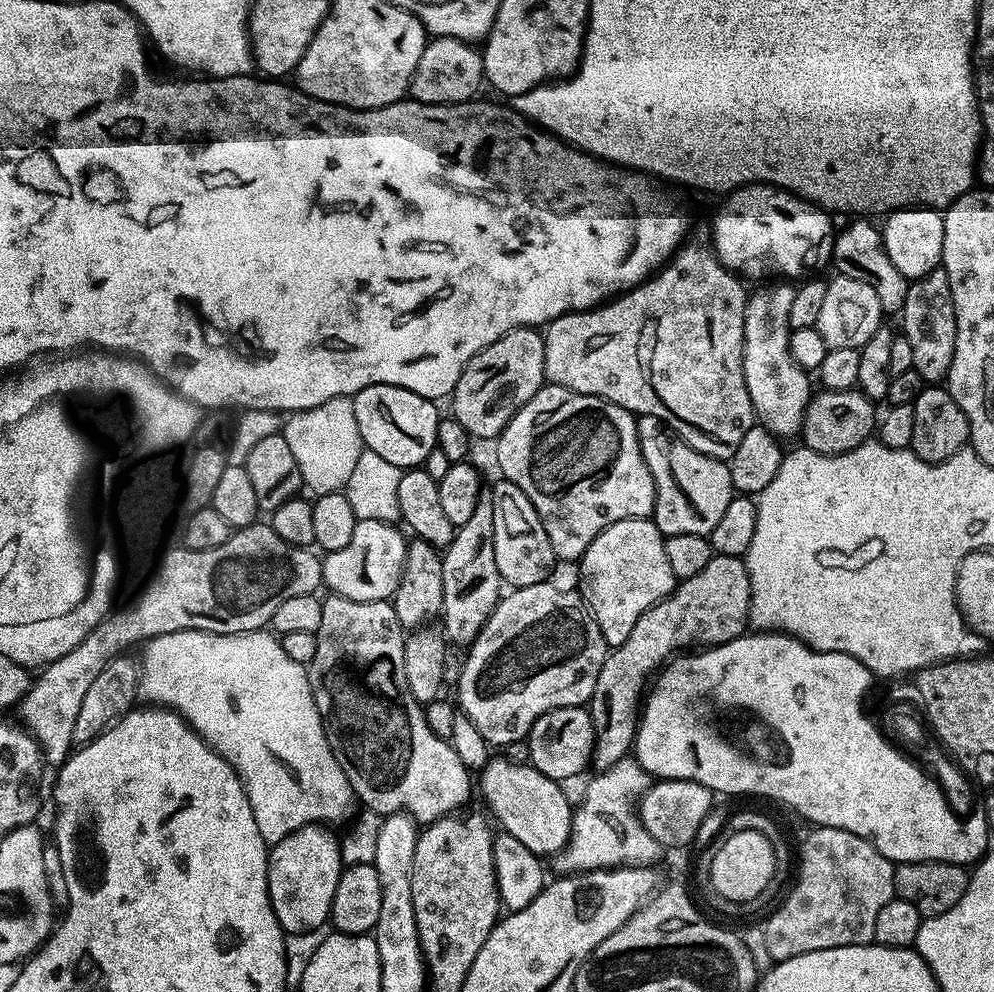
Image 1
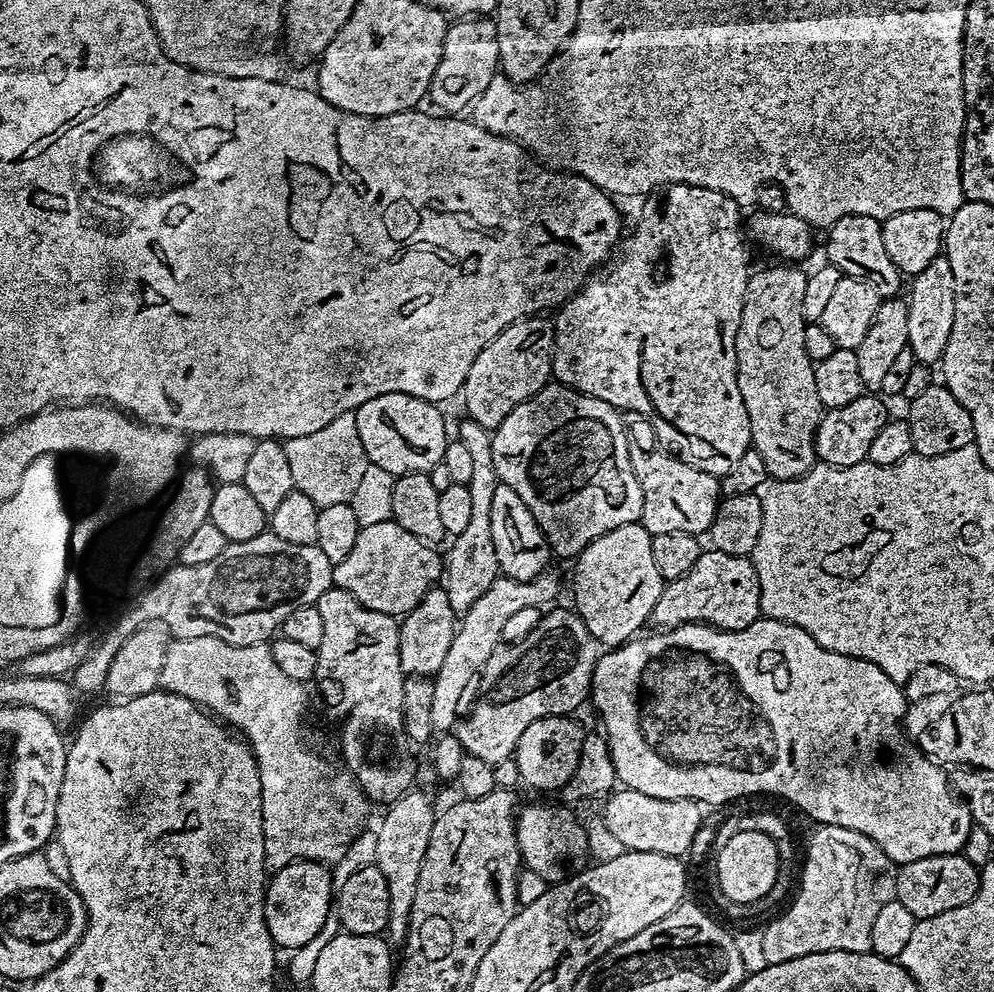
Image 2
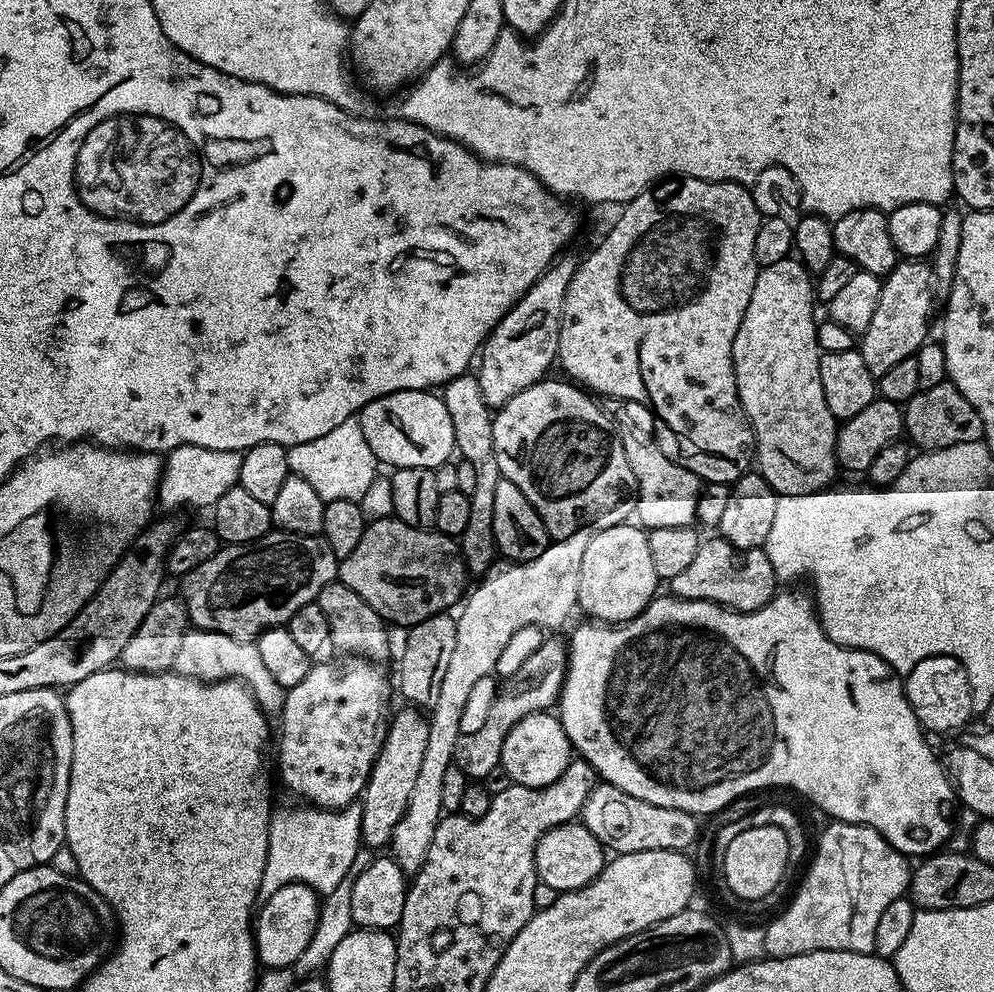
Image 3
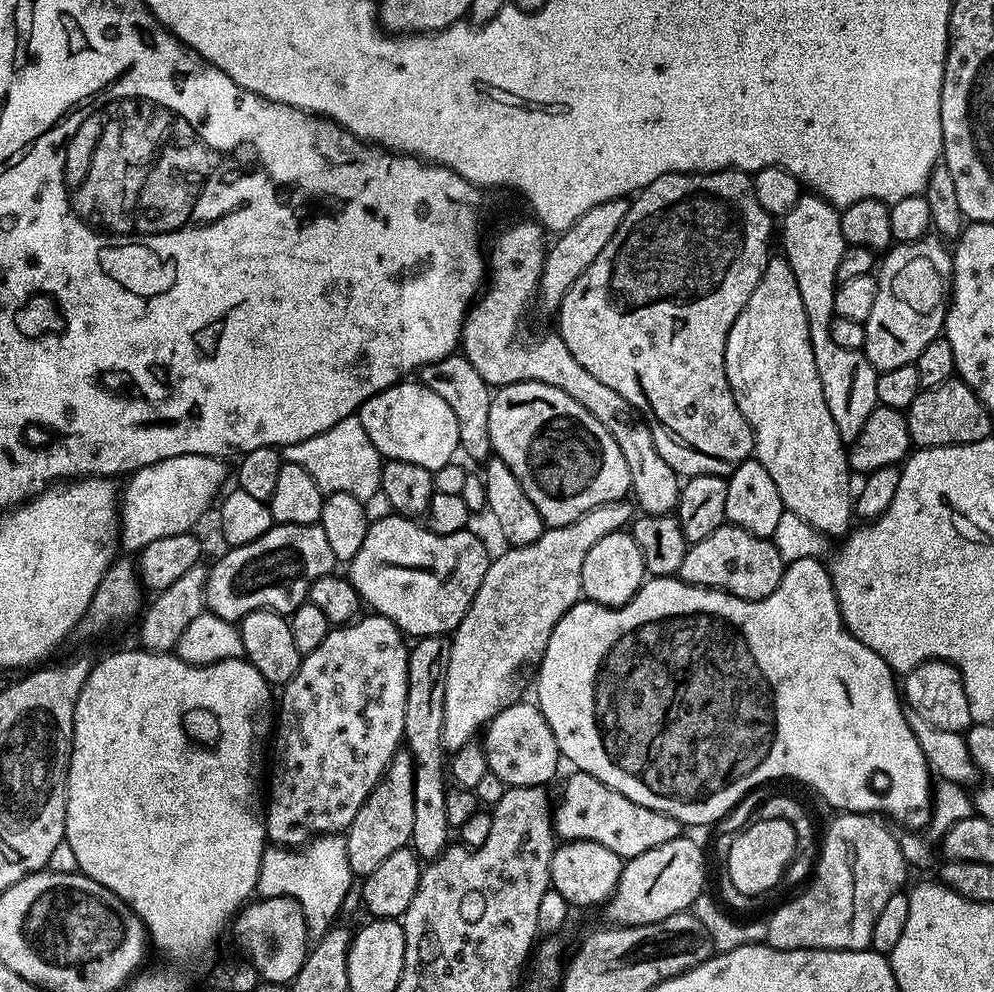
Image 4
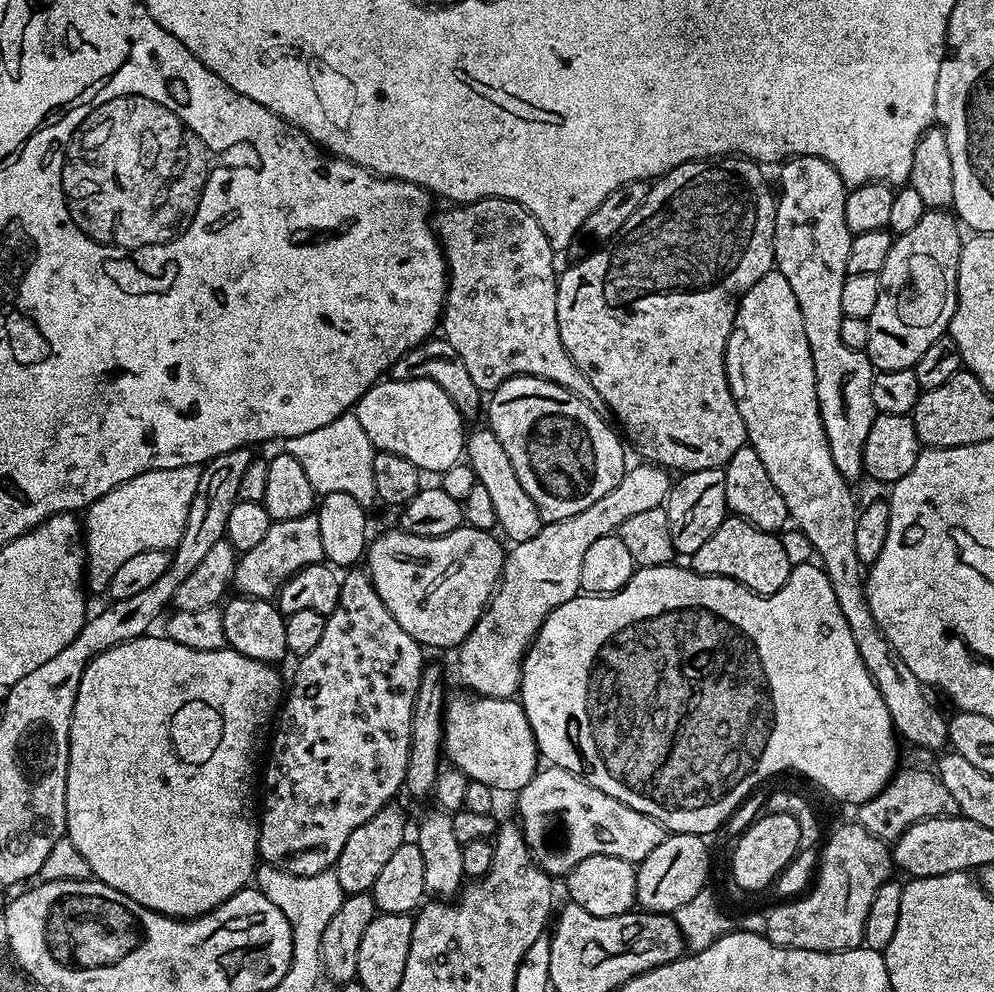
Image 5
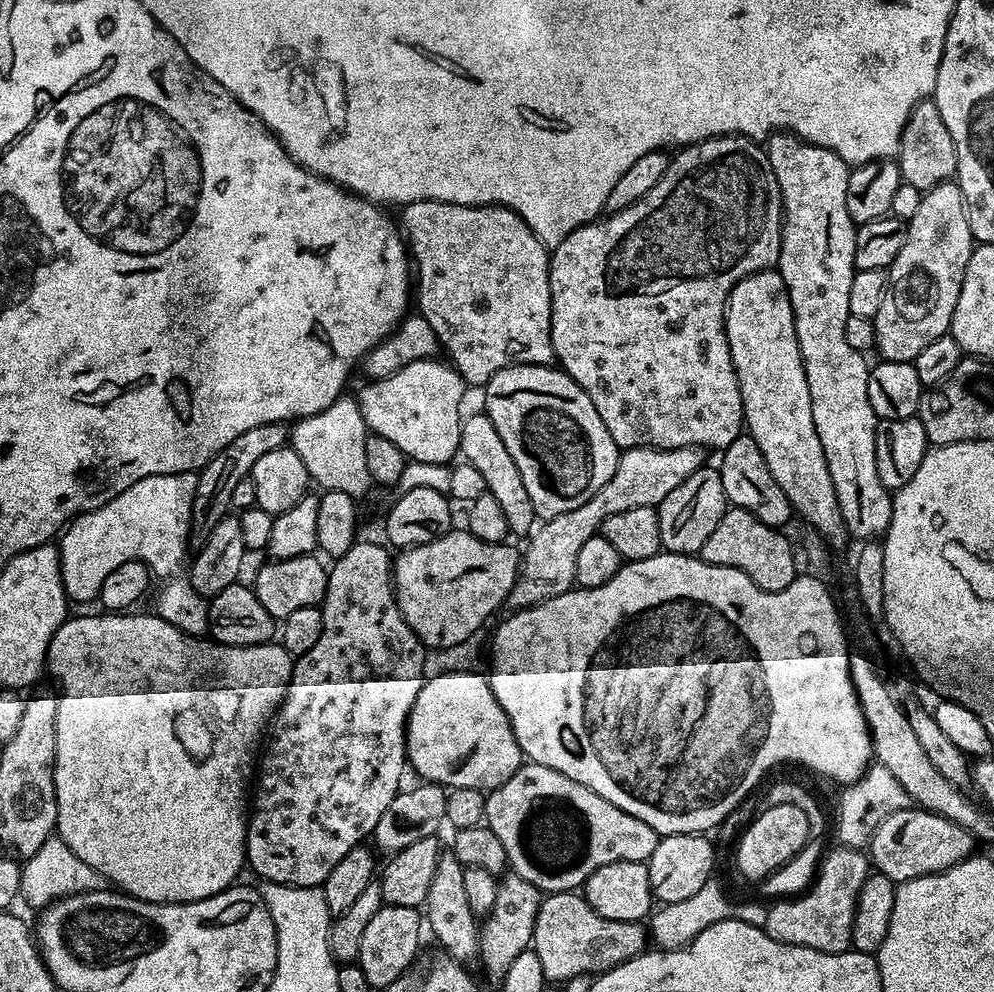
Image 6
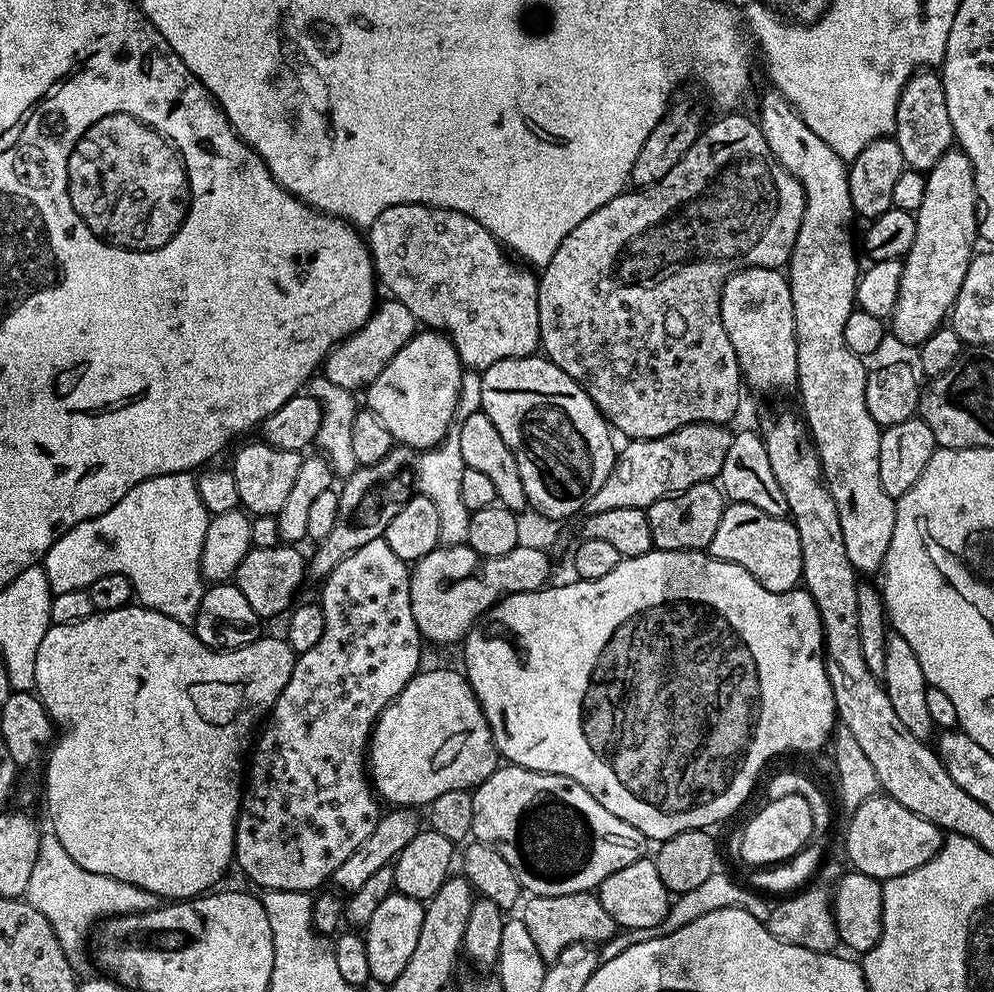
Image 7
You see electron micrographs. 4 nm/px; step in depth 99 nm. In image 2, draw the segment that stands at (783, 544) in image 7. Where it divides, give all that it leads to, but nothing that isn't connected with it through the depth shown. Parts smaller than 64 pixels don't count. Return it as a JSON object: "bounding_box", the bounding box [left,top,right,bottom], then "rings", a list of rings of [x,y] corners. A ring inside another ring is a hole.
{"bounding_box":[650,550,761,632],"rings":[[[704,550],[701,551],[698,562],[694,562],[692,569],[686,574],[682,574],[682,578],[674,578],[665,583],[658,602],[654,602],[654,610],[650,620],[653,625],[656,623],[657,629],[660,630],[676,628],[679,624],[708,624],[712,628],[733,632],[734,630],[742,630],[761,619],[760,599],[761,585],[758,570],[749,557]]]}

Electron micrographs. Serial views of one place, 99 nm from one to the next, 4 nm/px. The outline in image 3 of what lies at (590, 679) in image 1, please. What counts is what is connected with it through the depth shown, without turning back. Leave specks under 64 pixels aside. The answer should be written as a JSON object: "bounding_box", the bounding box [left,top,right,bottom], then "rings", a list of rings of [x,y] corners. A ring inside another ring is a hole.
{"bounding_box":[454,639,568,781],"rings":[[[562,639],[544,640],[520,665],[516,673],[500,688],[500,693],[492,700],[484,721],[473,732],[465,731],[456,743],[454,764],[461,768],[468,778],[473,781],[483,781],[484,776],[494,766],[500,764],[502,742],[506,742],[506,734],[514,730],[522,718],[535,712],[551,709],[559,701],[560,691],[568,673],[568,645]]]}

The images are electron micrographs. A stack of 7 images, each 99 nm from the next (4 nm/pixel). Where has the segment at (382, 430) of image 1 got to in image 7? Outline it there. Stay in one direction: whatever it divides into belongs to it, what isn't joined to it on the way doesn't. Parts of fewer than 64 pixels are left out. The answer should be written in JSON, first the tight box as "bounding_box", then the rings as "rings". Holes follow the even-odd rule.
{"bounding_box":[366,331,465,450],"rings":[[[417,331],[406,346],[394,354],[391,362],[385,364],[376,383],[366,389],[367,411],[374,413],[382,426],[390,430],[393,441],[408,450],[435,448],[444,441],[453,427],[451,420],[457,419],[460,383],[465,373],[465,369],[458,366],[456,347],[443,332],[428,334],[432,336],[425,336],[423,332]]]}

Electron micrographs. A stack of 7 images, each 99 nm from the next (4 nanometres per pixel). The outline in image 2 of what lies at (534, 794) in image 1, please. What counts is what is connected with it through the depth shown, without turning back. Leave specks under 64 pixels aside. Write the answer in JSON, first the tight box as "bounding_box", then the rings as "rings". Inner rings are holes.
{"bounding_box":[516,804,589,882],"rings":[[[528,804],[519,809],[518,815],[516,817],[516,840],[520,844],[520,859],[522,861],[523,867],[527,869],[529,872],[533,872],[534,874],[538,874],[543,878],[546,882],[559,882],[565,879],[566,871],[564,872],[564,867],[567,866],[571,860],[580,860],[583,856],[587,857],[589,855],[588,850],[588,833],[586,831],[585,825],[580,825],[578,821],[576,821],[576,816],[572,812],[567,812],[564,808],[555,808],[552,804]]]}

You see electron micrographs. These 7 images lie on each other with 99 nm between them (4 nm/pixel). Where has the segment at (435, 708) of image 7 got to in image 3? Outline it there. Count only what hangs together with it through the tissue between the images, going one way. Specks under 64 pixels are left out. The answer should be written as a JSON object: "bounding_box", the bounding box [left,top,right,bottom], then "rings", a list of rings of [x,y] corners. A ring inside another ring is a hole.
{"bounding_box":[500,710,574,788],"rings":[[[545,710],[522,718],[522,722],[518,722],[514,730],[506,734],[506,742],[502,742],[500,765],[506,768],[513,782],[531,788],[541,788],[550,786],[550,782],[554,782],[568,769],[573,759],[574,749],[568,741],[559,715]]]}

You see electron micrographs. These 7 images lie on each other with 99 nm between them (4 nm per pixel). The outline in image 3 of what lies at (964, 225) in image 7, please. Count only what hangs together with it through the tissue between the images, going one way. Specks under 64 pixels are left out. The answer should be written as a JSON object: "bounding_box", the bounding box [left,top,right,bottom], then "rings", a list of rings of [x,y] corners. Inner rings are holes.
{"bounding_box":[858,259,934,378],"rings":[[[901,259],[890,275],[883,277],[880,286],[878,306],[870,326],[858,340],[858,351],[866,370],[879,378],[886,374],[902,358],[915,356],[919,348],[929,339],[928,315],[932,312],[934,301],[934,281],[932,269],[924,260]]]}

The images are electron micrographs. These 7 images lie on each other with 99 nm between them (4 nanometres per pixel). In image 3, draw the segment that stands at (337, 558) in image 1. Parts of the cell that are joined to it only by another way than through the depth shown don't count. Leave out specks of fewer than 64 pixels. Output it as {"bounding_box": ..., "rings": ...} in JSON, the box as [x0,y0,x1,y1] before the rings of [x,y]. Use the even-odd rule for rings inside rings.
{"bounding_box":[338,518,466,626],"rings":[[[395,518],[371,521],[364,529],[362,542],[358,542],[351,554],[338,564],[339,583],[354,590],[362,602],[366,602],[392,626],[411,626],[437,616],[440,612],[448,612],[451,604],[465,595],[464,576],[466,577],[464,559],[459,543],[453,537],[441,536],[435,530],[415,528]]]}

